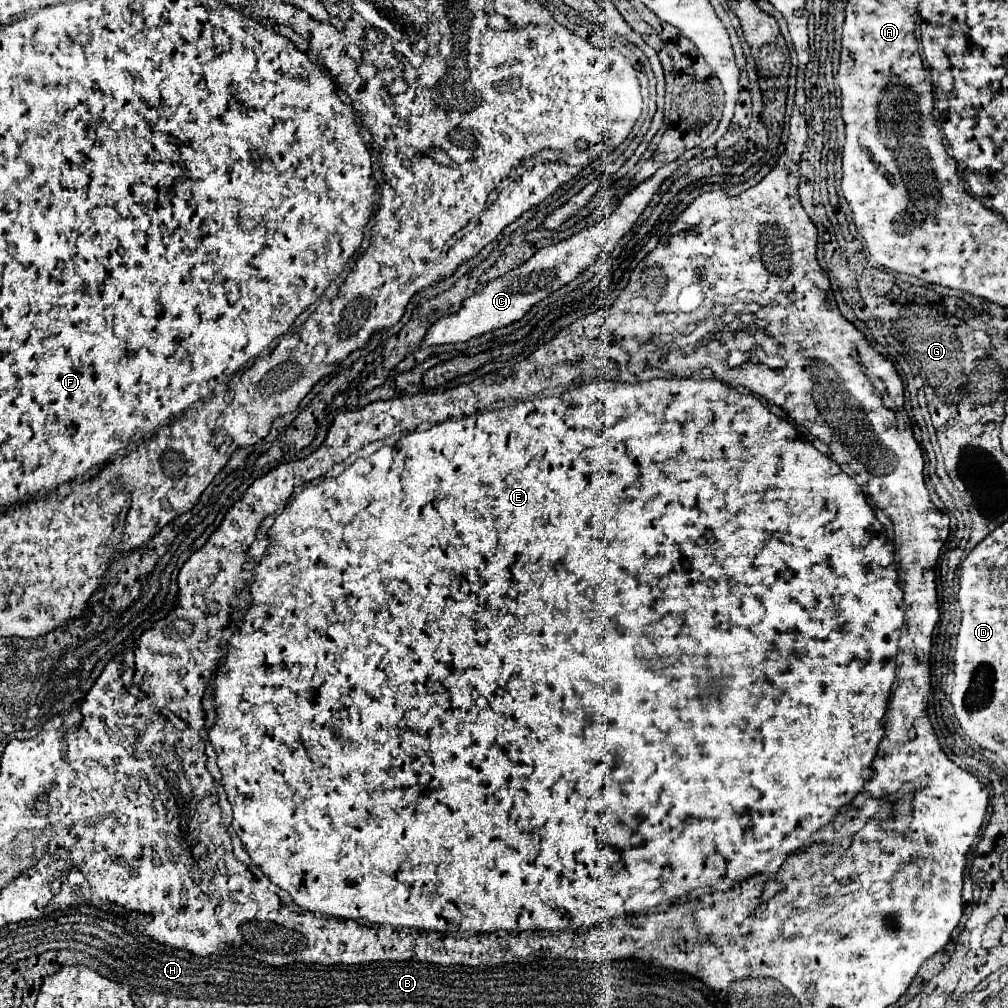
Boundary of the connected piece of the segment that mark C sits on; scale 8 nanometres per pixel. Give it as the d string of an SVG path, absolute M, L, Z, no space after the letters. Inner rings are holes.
M673 164L673 168L665 168L665 172L655 172L651 178L643 180L641 184L637 184L633 188L631 198L623 198L621 206L617 206L617 210L613 210L609 216L597 220L593 226L573 234L567 240L561 240L557 244L545 246L541 250L537 250L525 264L517 266L515 270L489 280L487 284L483 284L479 288L477 294L469 296L465 300L465 304L461 304L459 312L453 316L445 316L439 318L425 334L423 338L423 346L435 346L435 344L449 344L449 342L465 342L469 338L481 336L489 330L507 326L511 322L517 322L519 318L525 316L525 312L537 304L539 300L547 298L551 292L559 290L561 286L565 286L567 282L571 282L573 278L579 276L579 272L583 268L587 268L589 264L595 262L597 254L611 252L615 248L615 244L619 242L619 238L633 226L633 222L639 218L639 214L645 210L645 206L649 204L649 200L653 198L653 194L659 190L661 182L665 178L669 178L673 172L677 170L677 164Z

